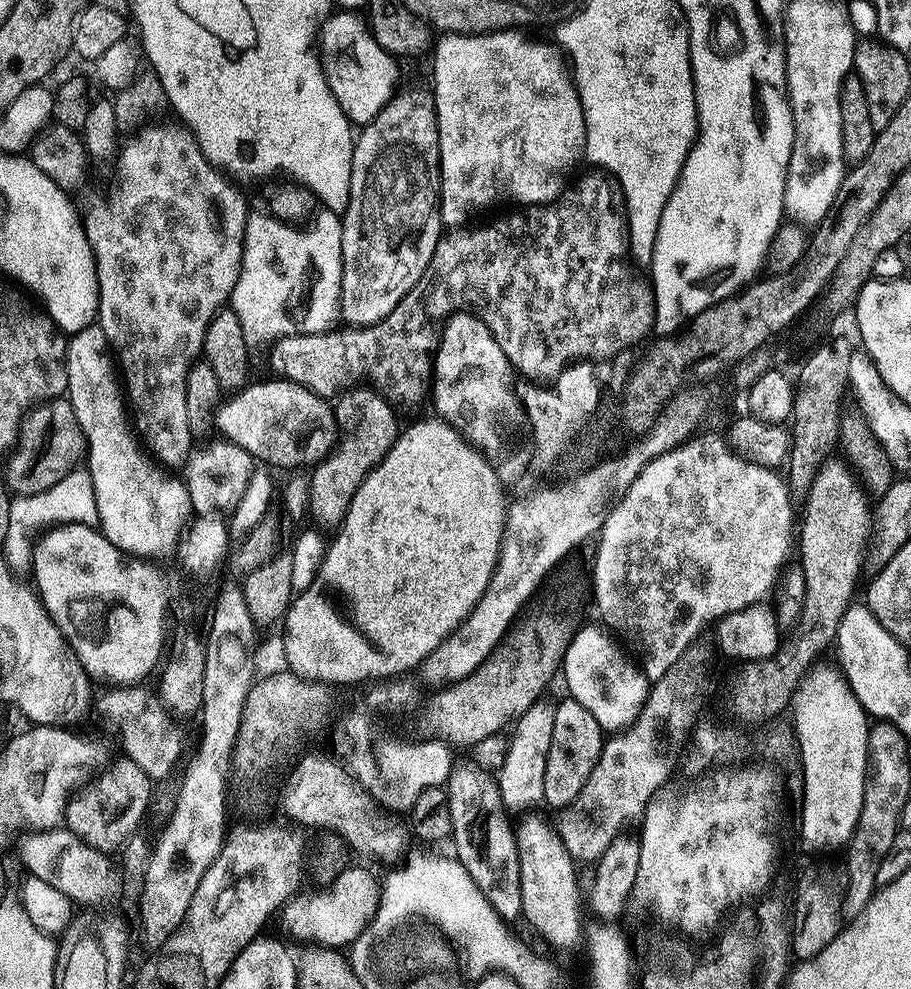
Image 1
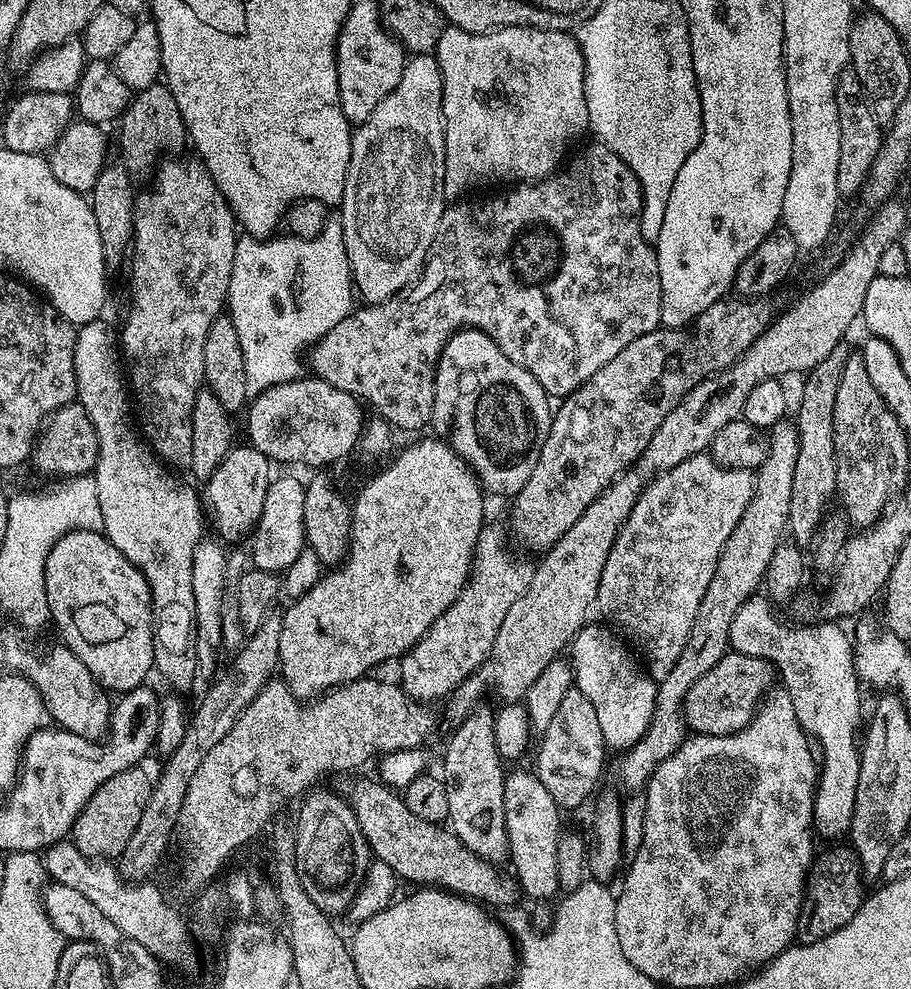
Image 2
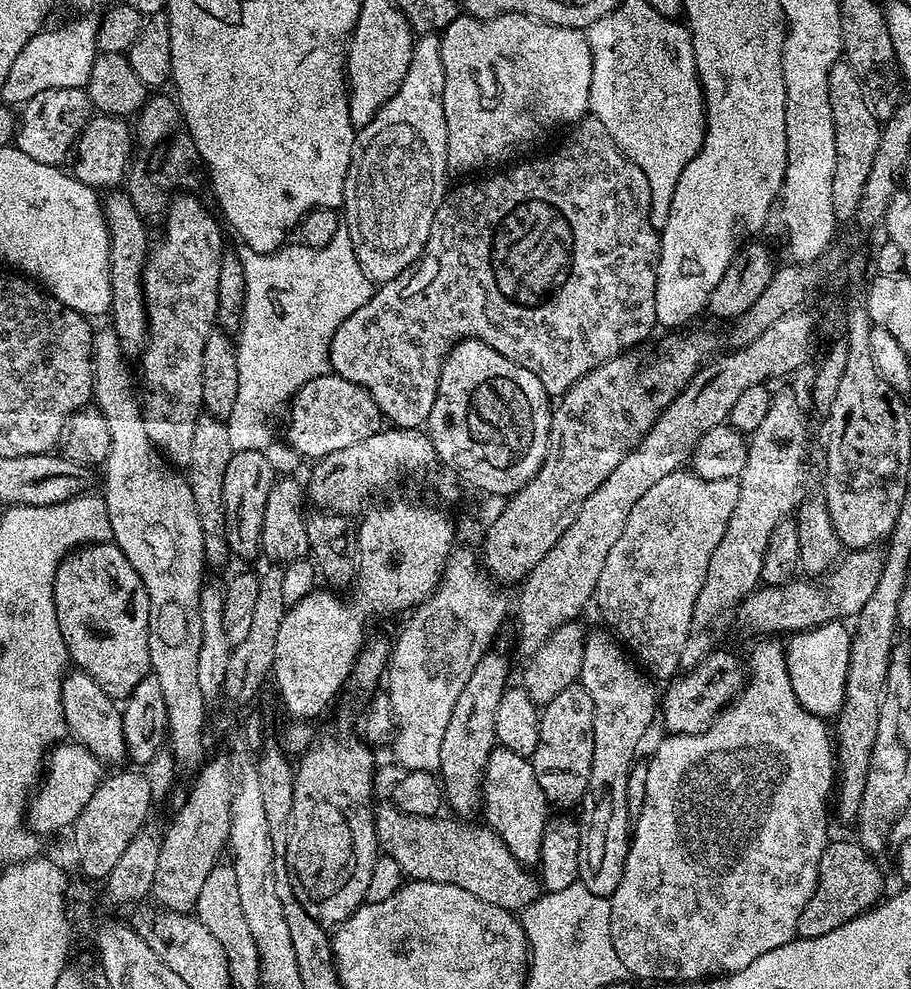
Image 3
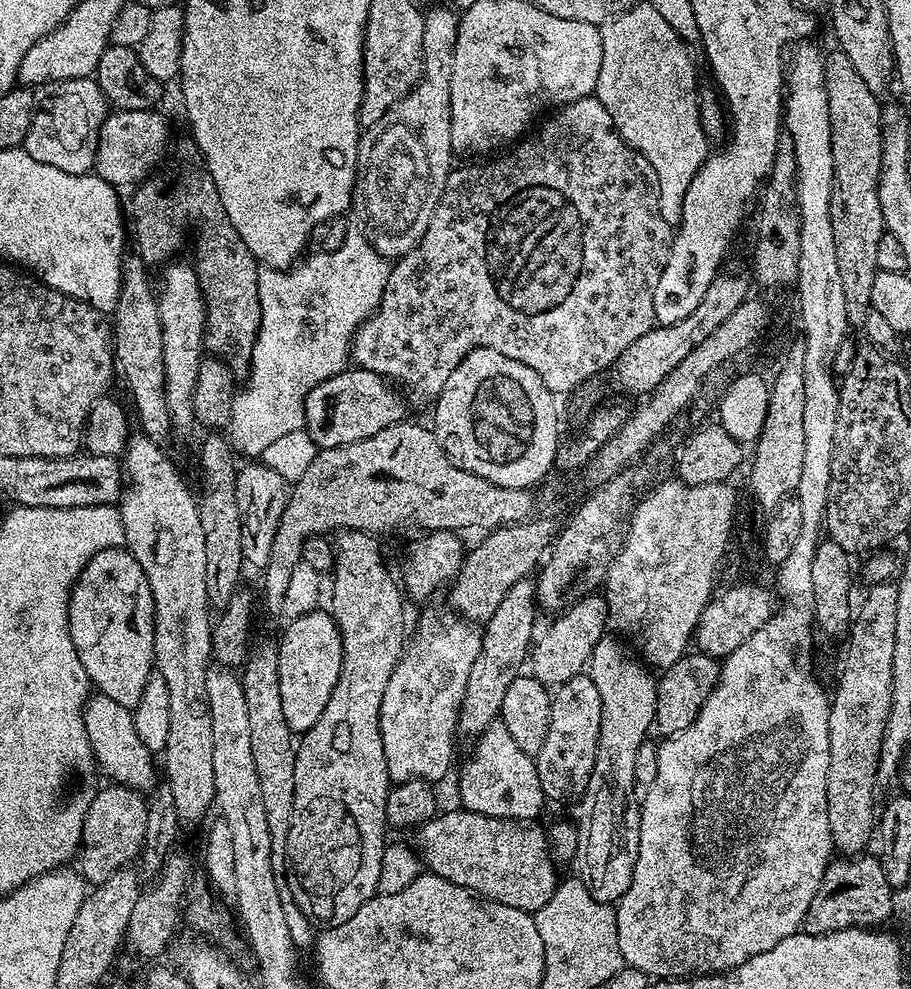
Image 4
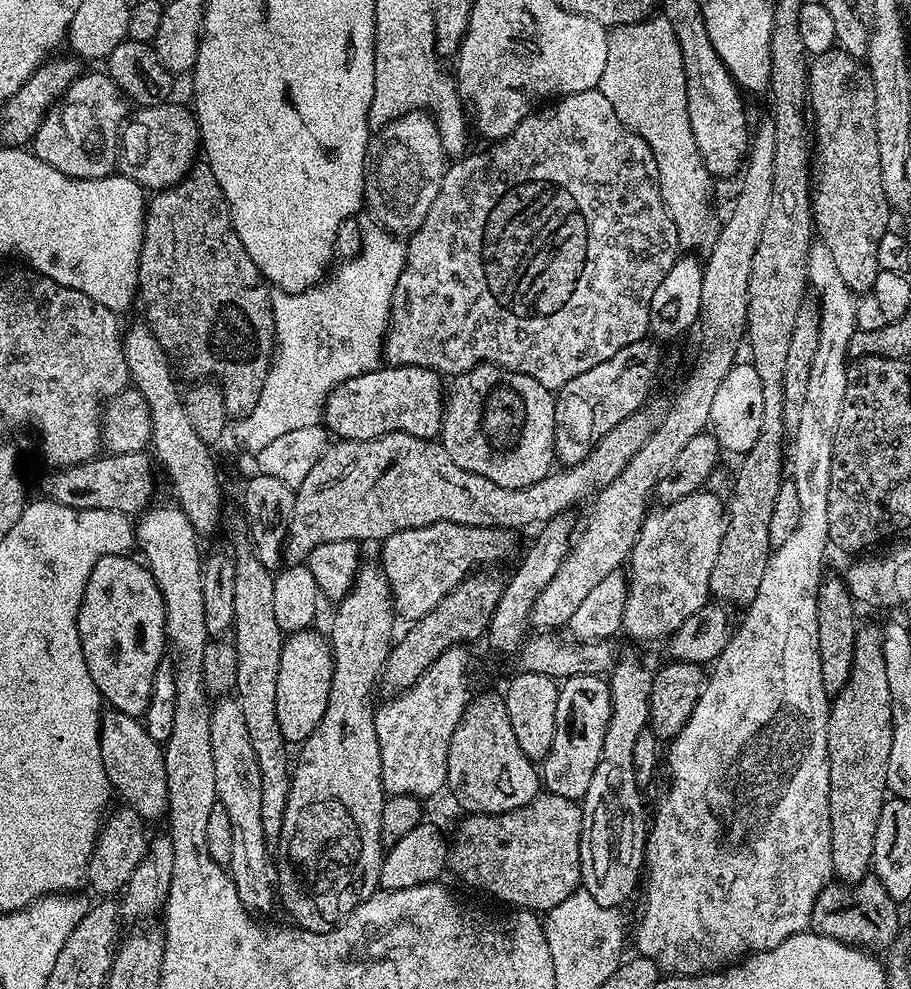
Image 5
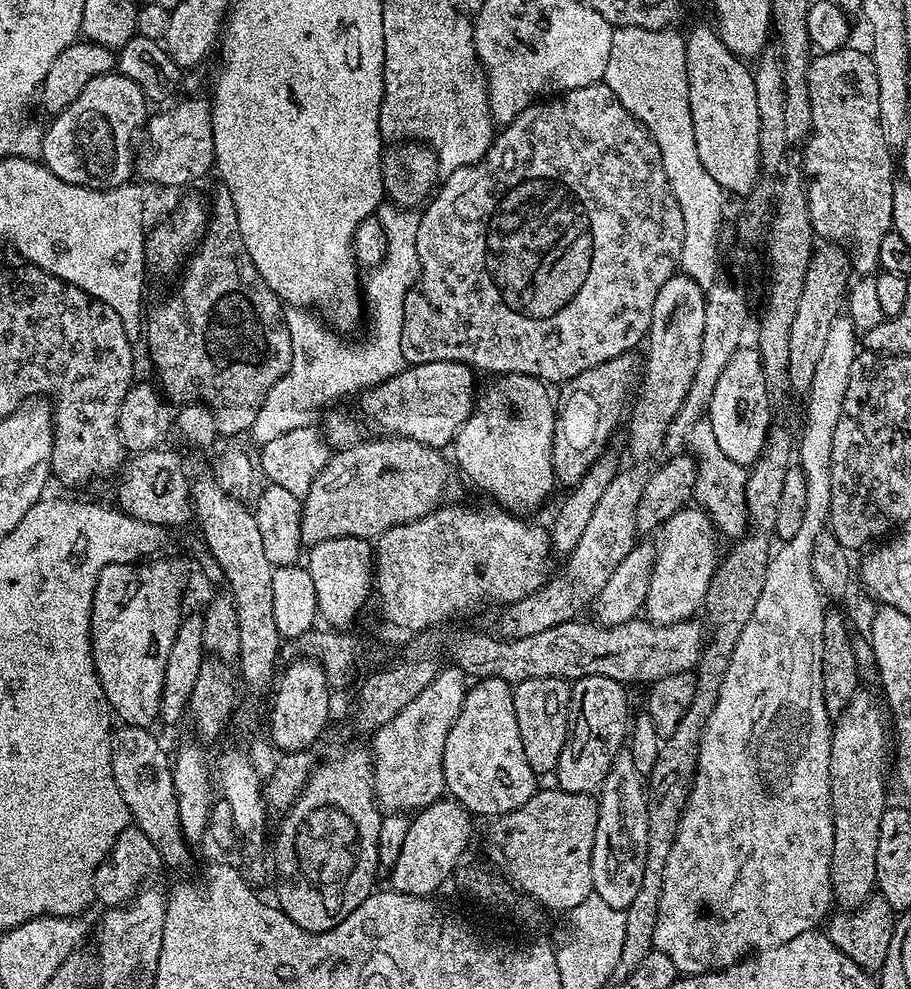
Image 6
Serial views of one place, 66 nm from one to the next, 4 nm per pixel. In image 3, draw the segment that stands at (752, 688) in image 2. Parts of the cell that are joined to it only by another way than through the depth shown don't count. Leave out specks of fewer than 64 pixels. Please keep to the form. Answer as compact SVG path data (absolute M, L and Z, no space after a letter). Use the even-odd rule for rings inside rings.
M713 650L706 659L693 668L667 681L662 692L662 703L658 712L664 716L667 731L674 736L693 736L702 734L720 716L720 713L739 696L746 683L746 668L732 652Z

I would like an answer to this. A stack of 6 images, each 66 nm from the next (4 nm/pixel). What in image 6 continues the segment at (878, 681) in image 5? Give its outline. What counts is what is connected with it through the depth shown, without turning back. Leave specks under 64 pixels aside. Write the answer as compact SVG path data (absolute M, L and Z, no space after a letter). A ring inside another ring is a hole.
M857 690L850 698L849 705L835 717L830 728L832 741L830 742L830 798L832 799L832 825L834 826L834 846L830 854L830 882L832 883L832 899L841 909L851 910L859 908L873 895L876 886L876 859L878 858L878 826L882 826L882 814L886 807L884 801L884 720L872 701L872 696L864 690Z

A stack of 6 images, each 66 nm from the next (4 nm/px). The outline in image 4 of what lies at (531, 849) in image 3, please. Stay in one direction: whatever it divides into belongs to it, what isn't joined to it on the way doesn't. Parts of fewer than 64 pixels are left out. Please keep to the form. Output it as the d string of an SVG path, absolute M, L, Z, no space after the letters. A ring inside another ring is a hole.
M495 722L479 736L475 737L472 753L468 761L460 768L460 800L465 809L482 815L496 816L498 819L521 822L535 821L536 815L546 805L546 797L542 790L542 782L538 782L538 770L533 757L527 756L519 746L514 743L510 730L502 722Z

